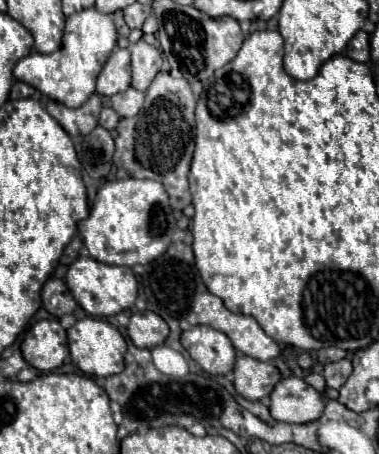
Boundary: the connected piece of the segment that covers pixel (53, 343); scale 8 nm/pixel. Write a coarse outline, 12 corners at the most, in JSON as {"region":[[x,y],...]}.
{"region":[[55,319],[25,331],[21,353],[37,371],[57,369],[69,355]]}

